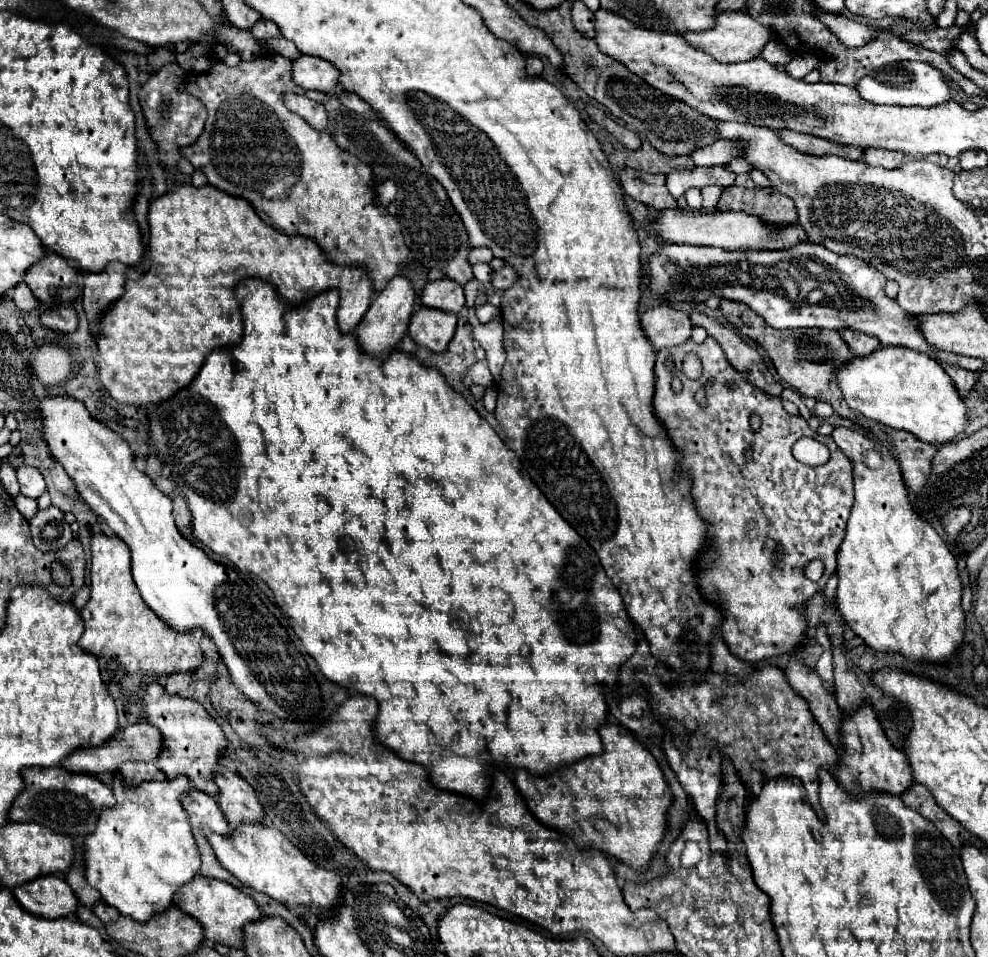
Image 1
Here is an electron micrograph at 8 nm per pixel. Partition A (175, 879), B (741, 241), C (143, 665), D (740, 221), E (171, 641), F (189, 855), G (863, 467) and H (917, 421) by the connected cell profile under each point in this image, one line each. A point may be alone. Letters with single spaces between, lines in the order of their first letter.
A F
B D
C E
G
H

